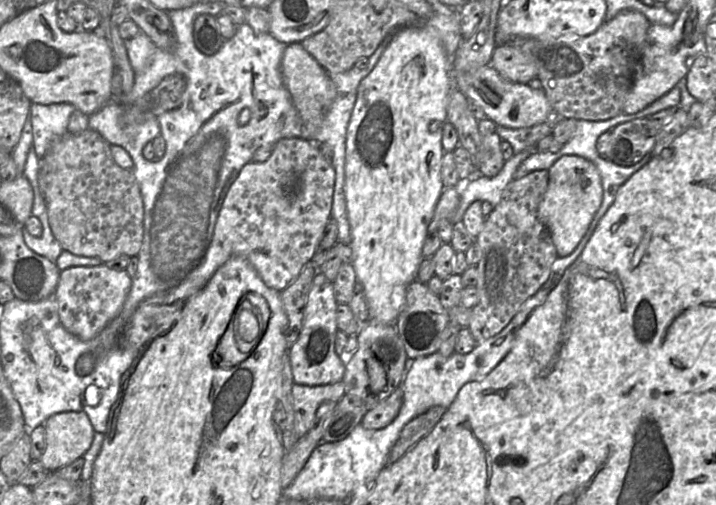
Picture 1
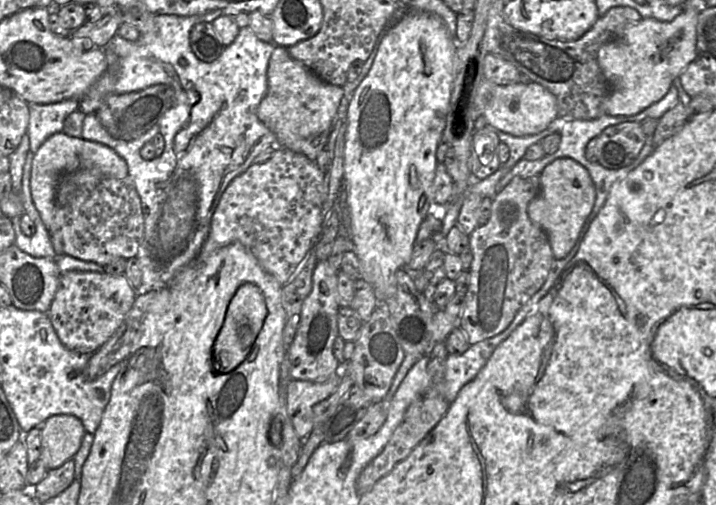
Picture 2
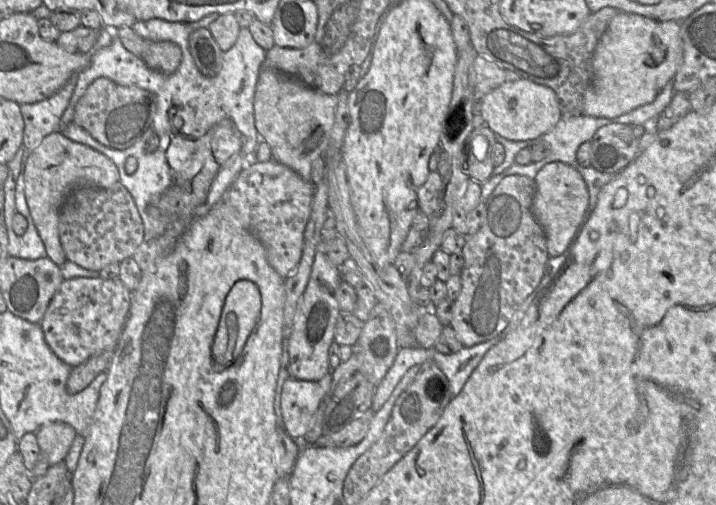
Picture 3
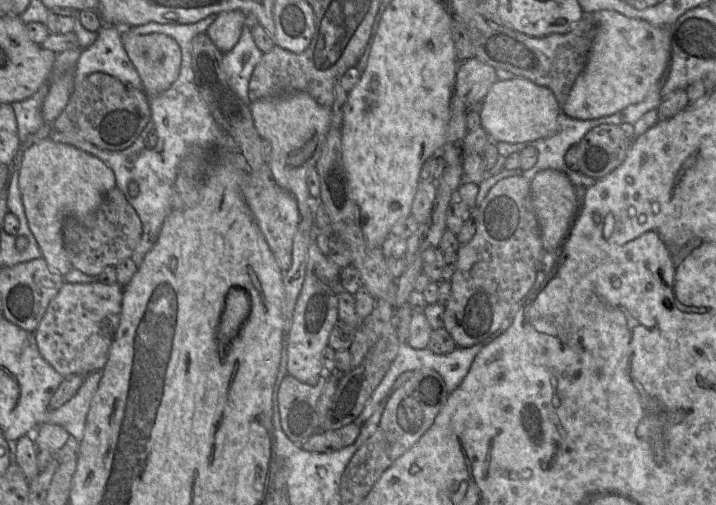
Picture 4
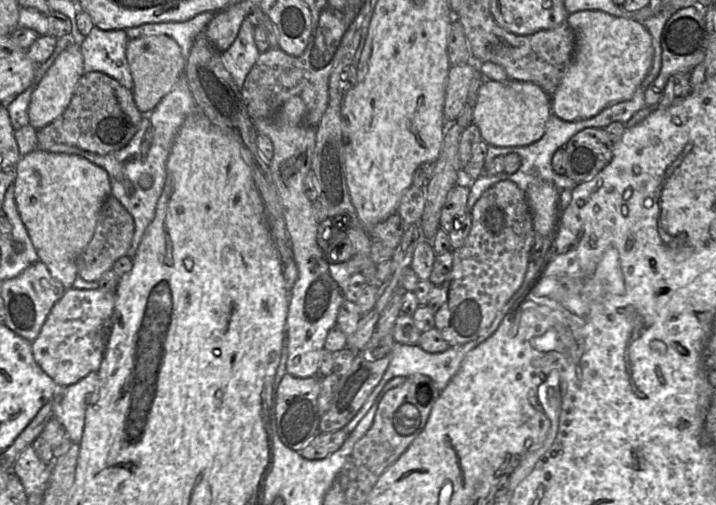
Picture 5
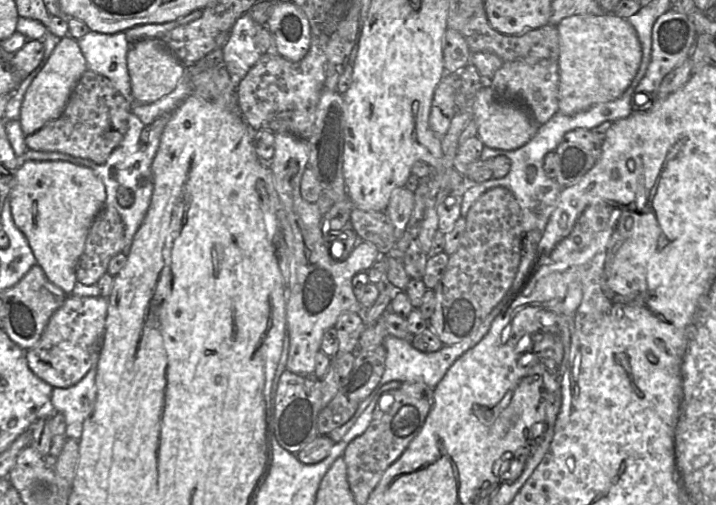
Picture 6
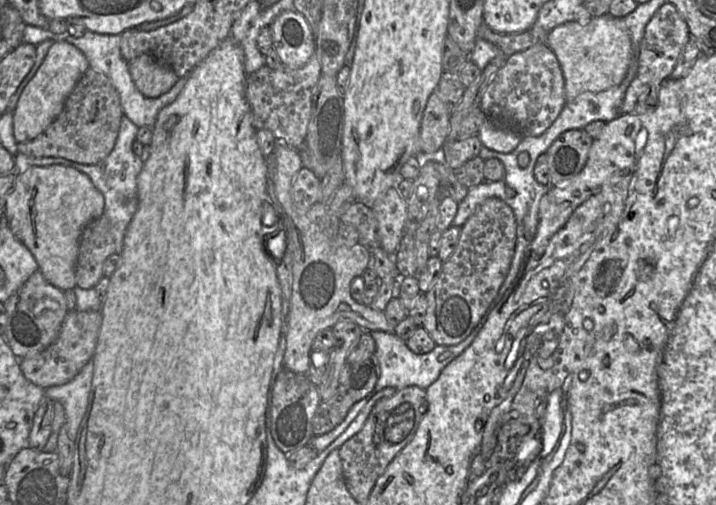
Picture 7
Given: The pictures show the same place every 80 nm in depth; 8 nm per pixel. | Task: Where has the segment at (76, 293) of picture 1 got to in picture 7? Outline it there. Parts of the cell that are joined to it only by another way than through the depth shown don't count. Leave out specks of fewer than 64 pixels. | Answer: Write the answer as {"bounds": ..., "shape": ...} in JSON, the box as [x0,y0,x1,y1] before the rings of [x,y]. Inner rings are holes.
{"bounds":[20,310,102,389],"shape":[[[100,310],[68,311],[57,338],[44,350],[20,360],[20,369],[33,384],[47,389],[70,382],[94,356],[102,322]]]}

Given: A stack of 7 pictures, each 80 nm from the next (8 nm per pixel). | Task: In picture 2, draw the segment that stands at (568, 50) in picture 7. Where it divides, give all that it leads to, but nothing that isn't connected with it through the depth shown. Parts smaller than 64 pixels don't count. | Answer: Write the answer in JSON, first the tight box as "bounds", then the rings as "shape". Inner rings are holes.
{"bounds":[597,9,699,116],"shape":[[[688,9],[670,22],[642,18],[637,23],[626,25],[620,34],[599,48],[597,62],[610,88],[605,102],[606,115],[632,116],[665,96],[674,80],[678,80],[680,74],[696,57],[696,26],[699,12]]]}

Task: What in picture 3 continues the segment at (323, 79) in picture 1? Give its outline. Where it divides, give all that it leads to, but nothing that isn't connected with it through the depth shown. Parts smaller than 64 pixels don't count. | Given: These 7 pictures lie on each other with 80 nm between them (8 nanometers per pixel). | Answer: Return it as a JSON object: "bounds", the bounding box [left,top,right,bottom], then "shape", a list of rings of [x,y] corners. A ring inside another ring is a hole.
{"bounds":[254,67,337,180],"shape":[[[262,67],[254,97],[254,119],[261,139],[271,148],[272,159],[291,168],[304,179],[310,180],[313,162],[324,155],[328,148],[337,103],[337,95],[324,94],[276,69]]]}

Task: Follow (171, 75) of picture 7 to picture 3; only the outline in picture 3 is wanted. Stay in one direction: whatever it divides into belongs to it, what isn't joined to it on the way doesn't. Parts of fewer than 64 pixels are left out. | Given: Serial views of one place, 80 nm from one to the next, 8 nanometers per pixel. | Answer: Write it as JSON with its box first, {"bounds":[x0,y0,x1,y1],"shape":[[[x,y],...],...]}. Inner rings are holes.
{"bounds":[114,27,182,74],"shape":[[[114,27],[123,47],[143,60],[152,70],[173,74],[180,66],[182,52],[170,41],[151,41],[140,37],[131,27]]]}

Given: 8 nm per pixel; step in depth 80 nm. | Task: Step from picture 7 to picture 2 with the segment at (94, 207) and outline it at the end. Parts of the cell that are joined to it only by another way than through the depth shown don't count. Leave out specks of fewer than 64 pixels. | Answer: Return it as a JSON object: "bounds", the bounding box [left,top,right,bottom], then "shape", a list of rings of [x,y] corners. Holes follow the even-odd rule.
{"bounds":[30,132,129,257],"shape":[[[60,132],[52,135],[42,144],[33,159],[30,191],[33,203],[40,214],[45,228],[49,232],[57,257],[64,254],[61,233],[54,222],[54,199],[57,185],[64,174],[80,169],[91,170],[113,179],[123,179],[128,176],[129,172],[127,162],[122,157],[113,149],[97,142],[69,137]]]}

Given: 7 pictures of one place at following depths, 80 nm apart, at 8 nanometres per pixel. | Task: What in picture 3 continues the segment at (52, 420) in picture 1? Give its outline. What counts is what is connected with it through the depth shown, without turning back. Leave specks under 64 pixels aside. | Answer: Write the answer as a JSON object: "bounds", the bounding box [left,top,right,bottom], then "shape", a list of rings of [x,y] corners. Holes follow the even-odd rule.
{"bounds":[36,422,76,465],"shape":[[[52,422],[36,432],[37,443],[49,465],[63,462],[76,436],[72,426],[64,422]]]}

